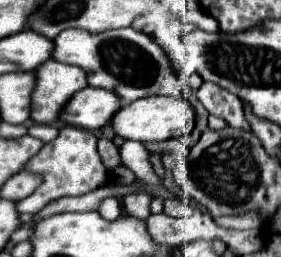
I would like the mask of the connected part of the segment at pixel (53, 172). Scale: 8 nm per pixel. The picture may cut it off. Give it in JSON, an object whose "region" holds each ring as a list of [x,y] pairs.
{"region":[[[69,125],[61,127],[57,139],[47,143],[47,145],[43,145],[43,149],[35,157],[31,157],[27,161],[25,169],[43,175],[43,183],[29,197],[25,197],[25,199],[21,199],[17,203],[19,213],[37,213],[49,201],[55,201],[59,197],[89,193],[89,191],[101,187],[109,177],[107,169],[103,167],[103,163],[99,159],[95,135],[85,131],[85,129],[71,129]]]}

